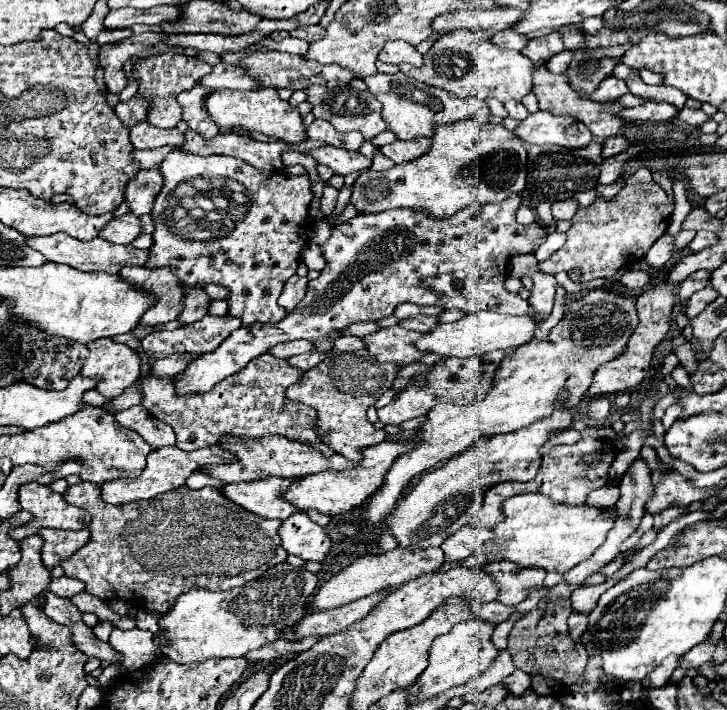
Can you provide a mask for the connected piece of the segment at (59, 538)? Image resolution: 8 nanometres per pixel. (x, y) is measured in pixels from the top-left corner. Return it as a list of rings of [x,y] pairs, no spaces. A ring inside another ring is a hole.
[[[40,528],[38,532],[44,540],[42,546],[42,562],[50,570],[60,564],[64,556],[76,552],[88,542],[88,530],[58,530],[58,528]]]

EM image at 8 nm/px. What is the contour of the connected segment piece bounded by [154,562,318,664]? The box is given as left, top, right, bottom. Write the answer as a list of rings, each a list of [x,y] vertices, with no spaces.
[[[276,564],[264,578],[250,580],[244,586],[226,592],[208,592],[194,588],[178,596],[160,618],[160,632],[154,634],[162,656],[178,664],[206,662],[210,658],[238,658],[250,650],[258,650],[278,638],[282,628],[304,616],[304,604],[316,592],[316,574],[290,566]]]

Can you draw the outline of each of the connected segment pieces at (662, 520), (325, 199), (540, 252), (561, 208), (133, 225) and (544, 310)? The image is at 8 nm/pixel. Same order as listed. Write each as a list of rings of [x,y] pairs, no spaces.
[[[672,506],[672,508],[668,508],[668,510],[664,510],[664,512],[660,512],[660,514],[654,514],[654,526],[656,528],[662,528],[662,526],[666,526],[666,524],[670,524],[680,512],[684,512],[682,508],[676,508],[676,506]]]
[[[326,184],[326,186],[324,186],[324,196],[322,196],[322,202],[320,202],[320,210],[324,212],[324,216],[328,216],[328,214],[334,210],[336,198],[338,198],[338,190]]]
[[[558,232],[548,234],[546,240],[544,240],[544,244],[536,250],[536,258],[538,258],[540,262],[546,260],[546,258],[550,258],[558,248],[564,246],[564,242],[566,242],[566,234],[558,234]]]
[[[572,200],[552,204],[552,216],[554,216],[554,220],[570,220],[576,214],[576,210],[578,210],[578,204],[572,202]]]
[[[124,214],[120,218],[112,218],[112,224],[106,224],[98,236],[112,244],[130,244],[142,232],[140,220],[132,214]]]
[[[538,274],[532,278],[534,286],[528,296],[528,304],[536,310],[536,314],[550,314],[554,306],[554,292],[556,292],[556,278],[552,274]]]

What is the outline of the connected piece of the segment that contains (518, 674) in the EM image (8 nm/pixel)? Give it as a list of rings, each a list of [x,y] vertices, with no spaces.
[[[514,670],[508,678],[502,680],[504,686],[508,686],[508,690],[512,694],[522,694],[526,690],[530,690],[530,674],[522,672],[522,670]]]

